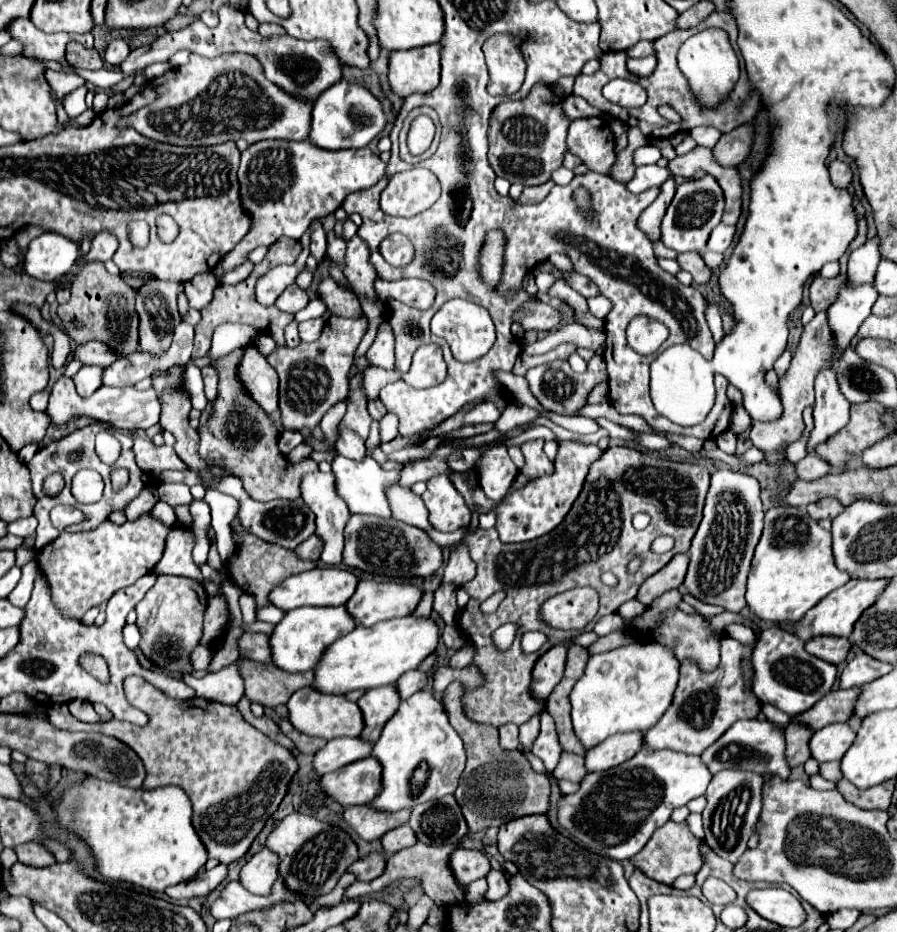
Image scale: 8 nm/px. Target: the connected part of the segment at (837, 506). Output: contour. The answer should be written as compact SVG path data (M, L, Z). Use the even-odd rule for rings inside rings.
M822 498L822 500L818 500L818 502L814 502L814 504L808 504L806 506L806 512L814 518L814 520L824 520L824 518L828 518L828 520L834 520L840 512L844 510L844 506L840 504L840 500L836 500L836 498Z

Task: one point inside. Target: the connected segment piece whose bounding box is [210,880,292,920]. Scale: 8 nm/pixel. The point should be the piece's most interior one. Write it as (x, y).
(234, 900)

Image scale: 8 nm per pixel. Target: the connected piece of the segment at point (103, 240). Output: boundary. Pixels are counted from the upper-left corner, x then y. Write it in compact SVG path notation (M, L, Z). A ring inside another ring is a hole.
M102 232L100 236L96 236L94 240L92 240L92 248L90 248L90 252L86 252L84 256L82 256L82 260L80 260L80 268L84 268L86 264L90 264L90 262L106 262L106 260L110 260L112 258L112 254L116 252L116 248L118 248L118 240L116 240L116 236L112 236L112 234L108 234L108 232Z

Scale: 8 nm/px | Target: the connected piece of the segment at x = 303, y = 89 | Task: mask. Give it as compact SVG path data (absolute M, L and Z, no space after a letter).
M222 6L218 14L220 14L220 24L216 28L208 28L204 22L194 22L184 30L170 32L170 34L166 32L166 34L158 36L154 42L132 50L128 54L128 58L120 64L122 72L130 76L132 72L146 68L152 62L166 62L178 50L190 50L190 52L206 56L206 58L216 58L216 56L224 54L226 50L242 50L246 54L252 54L262 64L264 76L272 84L276 84L280 90L284 90L286 94L290 94L298 100L316 100L328 86L332 86L340 80L342 66L338 64L338 60L336 60L334 52L328 48L328 44L324 44L324 40L306 42L306 40L292 38L288 34L266 38L266 36L246 28L244 12L234 10L230 6Z

